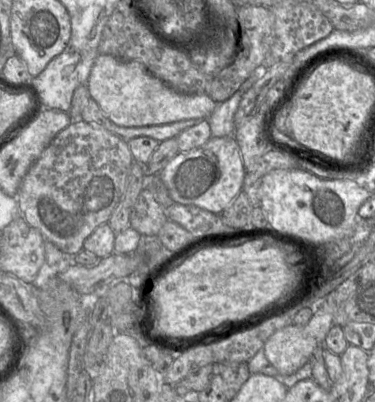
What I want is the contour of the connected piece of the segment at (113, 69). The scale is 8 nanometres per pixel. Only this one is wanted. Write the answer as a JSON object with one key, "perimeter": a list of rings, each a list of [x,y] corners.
{"perimeter":[[[99,54],[94,61],[87,88],[90,97],[114,124],[121,127],[143,127],[174,123],[188,119],[207,119],[216,107],[209,96],[184,94],[173,90],[152,75],[139,61],[122,61]]]}

